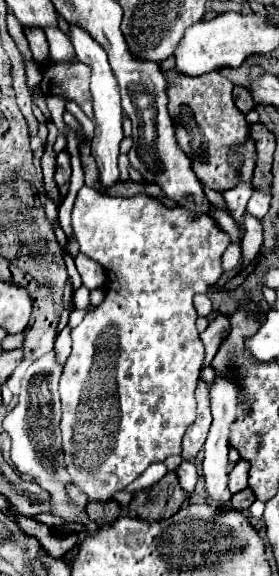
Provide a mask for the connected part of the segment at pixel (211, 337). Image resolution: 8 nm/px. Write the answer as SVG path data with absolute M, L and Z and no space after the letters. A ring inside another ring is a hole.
M218 315L218 317L208 325L208 329L206 329L204 333L200 333L200 339L202 339L204 349L206 349L202 367L208 367L208 365L210 365L210 361L214 359L214 355L216 355L216 351L218 351L218 347L220 347L220 341L224 341L224 335L228 333L228 329L230 329L228 317L226 317L226 315Z

